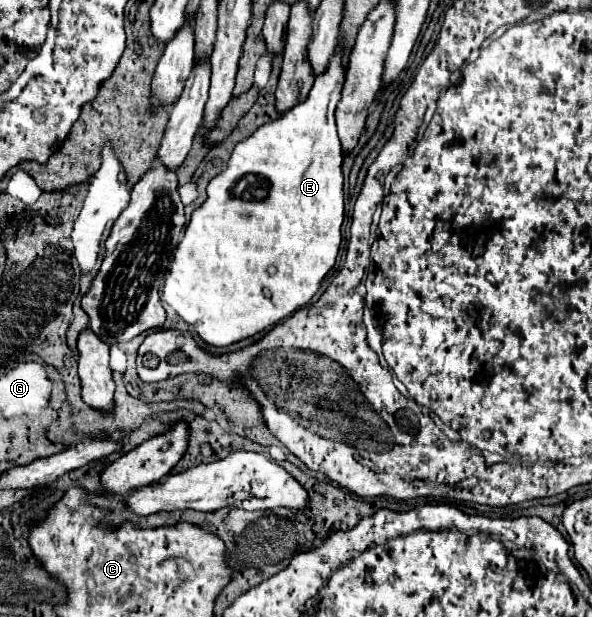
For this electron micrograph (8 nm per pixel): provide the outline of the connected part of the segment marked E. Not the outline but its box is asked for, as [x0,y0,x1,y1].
[163,49,345,347]

